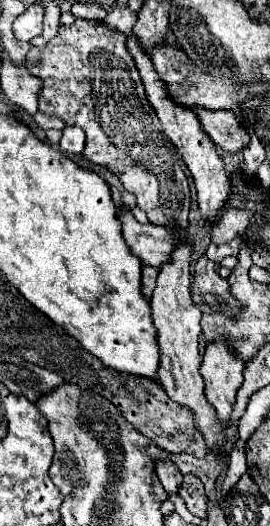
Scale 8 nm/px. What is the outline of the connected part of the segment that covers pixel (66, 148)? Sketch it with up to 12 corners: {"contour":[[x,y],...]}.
{"contour":[[67,126],[59,146],[65,154],[81,154],[85,132]]}

